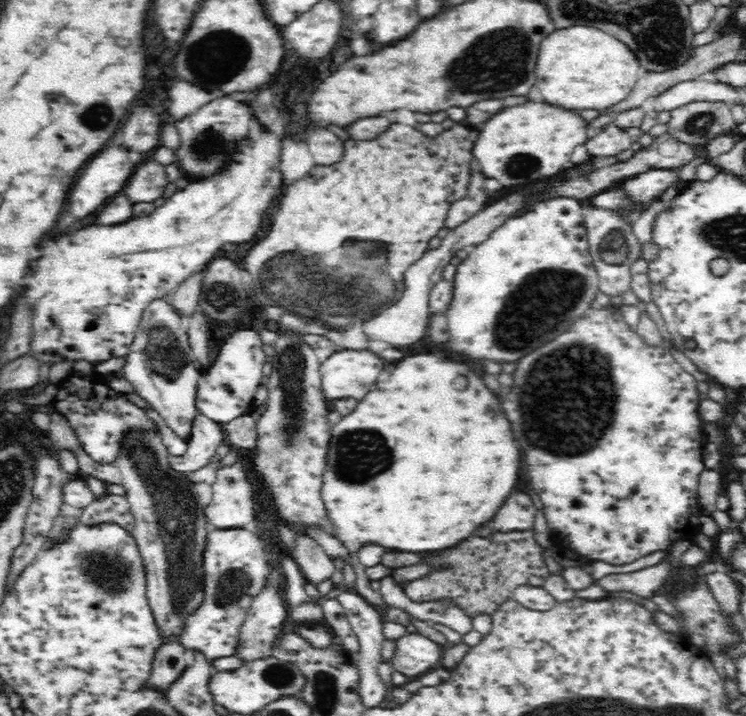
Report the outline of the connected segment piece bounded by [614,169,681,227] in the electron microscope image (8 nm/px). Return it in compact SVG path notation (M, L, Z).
M652 169L625 179L622 191L630 199L630 204L626 208L614 210L616 215L632 227L632 222L657 201L664 190L681 184L677 172L672 169Z

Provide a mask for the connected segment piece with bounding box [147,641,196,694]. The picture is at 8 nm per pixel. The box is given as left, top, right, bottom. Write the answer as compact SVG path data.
M168 641L155 654L155 665L152 666L150 682L147 682L150 688L167 694L167 690L178 682L183 676L184 670L194 666L195 653L187 652L176 641Z

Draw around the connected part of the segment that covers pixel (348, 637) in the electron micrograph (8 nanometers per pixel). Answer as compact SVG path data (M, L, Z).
M331 594L320 604L323 610L324 621L332 628L332 631L339 638L342 646L350 654L358 656L360 654L360 641L347 621L344 607L335 594Z

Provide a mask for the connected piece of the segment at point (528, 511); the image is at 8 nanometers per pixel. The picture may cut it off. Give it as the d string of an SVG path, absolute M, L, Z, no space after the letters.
M512 494L492 518L493 532L507 533L534 528L537 509L528 494Z

